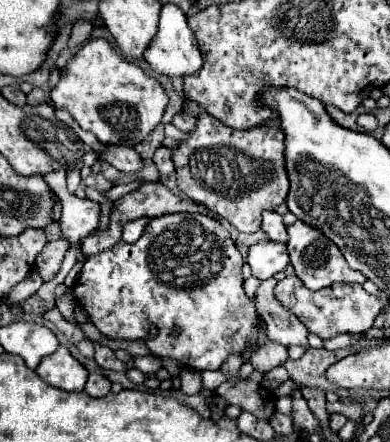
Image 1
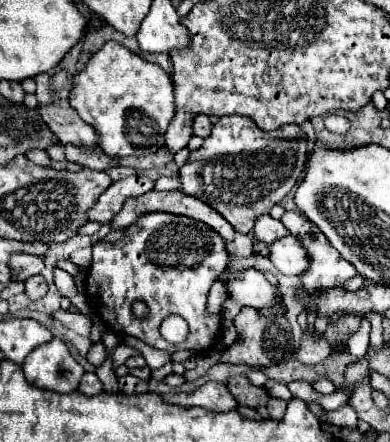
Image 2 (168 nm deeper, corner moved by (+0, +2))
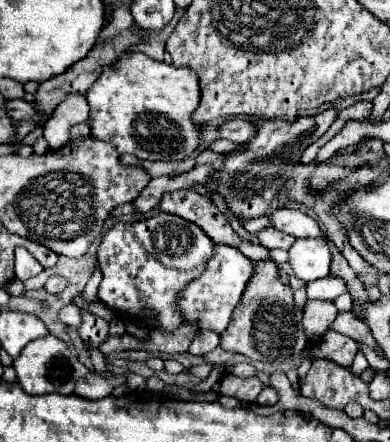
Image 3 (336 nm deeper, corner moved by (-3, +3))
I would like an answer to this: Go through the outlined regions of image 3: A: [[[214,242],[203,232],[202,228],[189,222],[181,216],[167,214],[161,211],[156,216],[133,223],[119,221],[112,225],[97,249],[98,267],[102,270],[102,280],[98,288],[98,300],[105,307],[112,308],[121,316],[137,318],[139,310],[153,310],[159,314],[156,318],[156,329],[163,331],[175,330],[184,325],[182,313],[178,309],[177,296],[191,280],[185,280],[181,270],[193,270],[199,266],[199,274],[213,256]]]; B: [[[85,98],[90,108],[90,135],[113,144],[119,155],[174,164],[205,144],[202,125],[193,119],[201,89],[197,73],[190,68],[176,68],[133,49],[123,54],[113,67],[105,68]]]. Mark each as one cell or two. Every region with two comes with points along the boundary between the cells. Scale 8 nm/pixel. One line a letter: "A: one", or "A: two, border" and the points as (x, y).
A: one
B: one

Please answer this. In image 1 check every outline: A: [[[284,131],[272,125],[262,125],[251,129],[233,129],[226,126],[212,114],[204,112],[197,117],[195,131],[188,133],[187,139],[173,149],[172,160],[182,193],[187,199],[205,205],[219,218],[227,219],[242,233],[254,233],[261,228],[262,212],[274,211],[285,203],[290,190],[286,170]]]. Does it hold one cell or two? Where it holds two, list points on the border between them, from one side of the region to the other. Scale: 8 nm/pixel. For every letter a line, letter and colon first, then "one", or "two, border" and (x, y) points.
A: one

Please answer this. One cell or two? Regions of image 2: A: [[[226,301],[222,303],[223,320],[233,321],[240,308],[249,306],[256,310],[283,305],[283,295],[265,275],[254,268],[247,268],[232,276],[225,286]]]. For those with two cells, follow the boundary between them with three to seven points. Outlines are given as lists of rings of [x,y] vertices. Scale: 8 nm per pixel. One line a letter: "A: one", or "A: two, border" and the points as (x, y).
A: one

